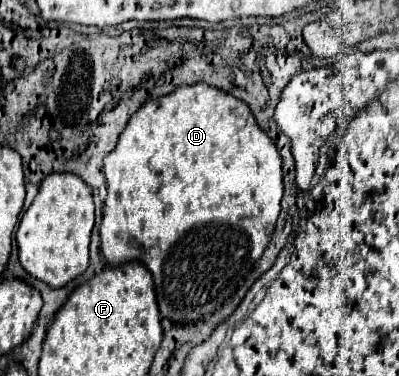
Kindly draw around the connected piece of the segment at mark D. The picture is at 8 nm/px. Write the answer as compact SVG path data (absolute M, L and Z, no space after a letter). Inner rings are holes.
M192 84L192 86L178 86L172 94L168 94L168 96L162 96L162 98L158 98L158 100L150 100L150 102L146 102L146 104L142 104L140 106L140 110L130 118L130 122L126 124L126 128L124 128L124 132L118 136L118 144L116 144L116 148L104 158L104 174L106 174L106 182L108 182L108 196L106 196L106 200L104 200L104 218L102 218L102 224L100 224L100 238L102 238L102 254L104 254L104 258L106 258L106 262L110 264L110 266L118 266L118 264L124 264L124 262L128 262L128 260L140 260L140 262L144 262L146 266L148 266L148 270L152 272L152 276L154 276L154 286L156 286L156 300L158 300L158 308L160 308L160 314L162 314L162 318L168 318L168 320L172 320L172 322L194 322L194 320L198 320L198 318L202 318L202 316L208 316L208 314L212 314L216 308L220 308L222 306L222 302L224 300L228 300L230 296L232 296L232 292L238 288L238 284L244 280L244 276L252 270L252 266L258 262L258 258L262 256L262 252L264 252L264 248L268 246L268 242L270 242L270 236L272 236L272 232L274 232L274 226L276 226L276 218L278 218L278 214L280 214L280 200L282 200L282 192L284 192L284 186L282 186L282 158L280 158L280 154L278 154L278 150L276 150L276 146L274 146L274 142L260 130L260 126L256 124L256 120L254 120L254 116L252 116L252 112L250 112L250 108L242 102L242 100L238 100L238 98L234 98L234 96L230 96L228 92L222 92L222 90L218 90L218 88L214 88L214 86L208 86L208 84ZM150 248L154 248L154 254L158 254L158 256L148 256L148 250Z

